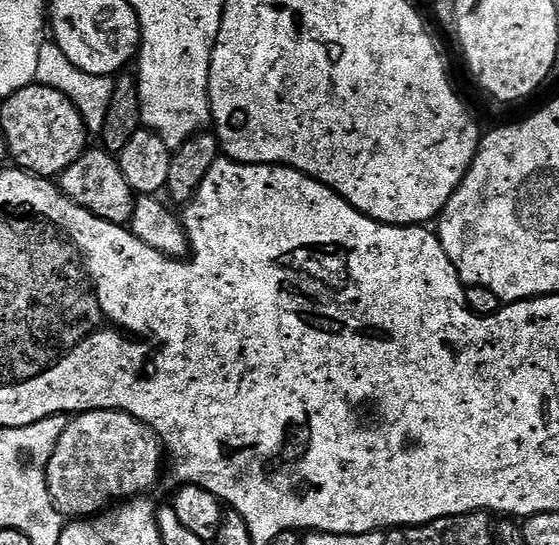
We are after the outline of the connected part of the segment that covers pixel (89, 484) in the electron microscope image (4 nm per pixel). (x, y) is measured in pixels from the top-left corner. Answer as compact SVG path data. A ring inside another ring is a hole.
M87 410L70 421L68 428L59 436L59 444L45 469L49 495L60 514L73 520L96 516L120 503L144 495L157 480L161 470L163 442L153 427L141 422L125 410Z

